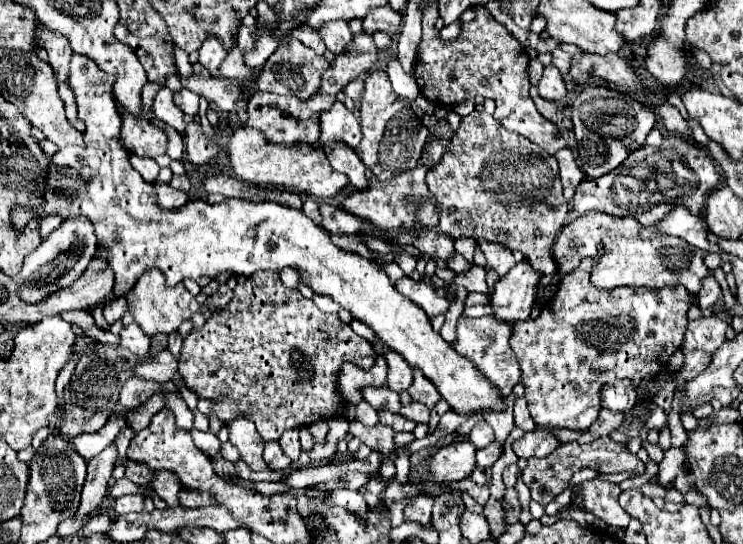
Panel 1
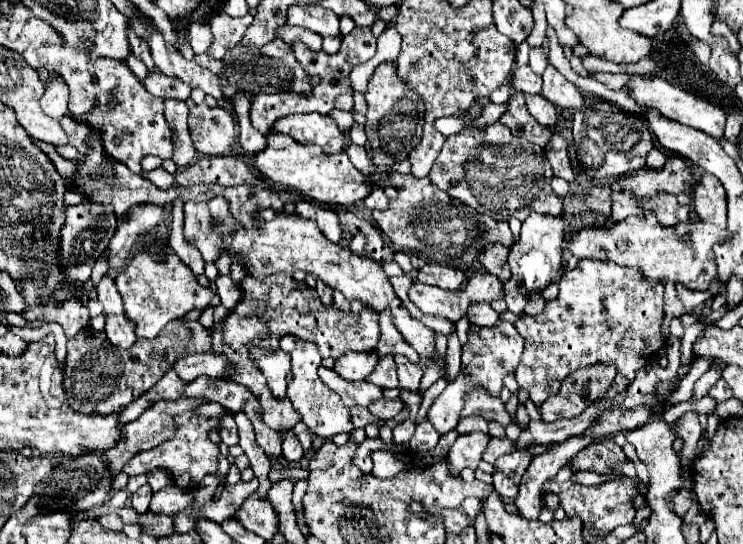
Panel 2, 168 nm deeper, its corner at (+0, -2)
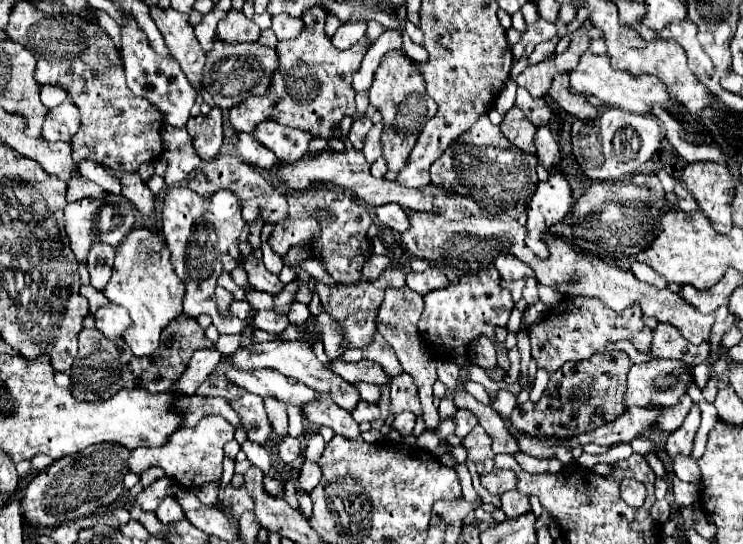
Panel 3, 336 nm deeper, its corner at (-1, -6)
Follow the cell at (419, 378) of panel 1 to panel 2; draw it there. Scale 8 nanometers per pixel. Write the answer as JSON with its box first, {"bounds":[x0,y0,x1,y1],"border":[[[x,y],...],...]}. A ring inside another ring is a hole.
{"bounds":[396,355,424,393],"border":[[[396,355],[396,367],[398,367],[398,379],[400,379],[400,387],[412,393],[418,393],[420,389],[420,381],[424,377],[424,369],[410,363],[404,355]]]}

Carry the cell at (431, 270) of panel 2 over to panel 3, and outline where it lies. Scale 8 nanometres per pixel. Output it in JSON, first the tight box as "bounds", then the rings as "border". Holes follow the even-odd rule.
{"bounds":[407,267,449,295],"border":[[[429,267],[423,273],[415,273],[415,271],[407,273],[407,285],[421,295],[435,291],[435,289],[443,289],[443,287],[447,287],[447,283],[449,283],[449,279],[437,267]]]}

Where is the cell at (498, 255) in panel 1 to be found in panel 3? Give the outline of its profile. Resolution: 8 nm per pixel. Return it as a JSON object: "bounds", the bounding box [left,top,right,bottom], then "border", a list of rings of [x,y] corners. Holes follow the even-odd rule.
{"bounds":[495,253,535,281],"border":[[[503,253],[503,255],[499,255],[499,257],[495,259],[495,267],[497,267],[497,271],[501,273],[501,277],[503,277],[505,281],[525,279],[525,277],[535,277],[533,269],[531,269],[527,263],[519,261],[517,257],[507,255],[507,253]]]}

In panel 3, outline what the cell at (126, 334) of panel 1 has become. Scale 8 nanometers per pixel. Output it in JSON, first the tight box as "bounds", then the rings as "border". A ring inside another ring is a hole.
{"bounds":[95,303,131,339],"border":[[[107,303],[103,307],[99,307],[95,313],[95,327],[99,331],[105,333],[105,337],[109,339],[117,339],[123,335],[123,331],[127,329],[127,323],[131,323],[127,309],[115,305],[115,303]]]}

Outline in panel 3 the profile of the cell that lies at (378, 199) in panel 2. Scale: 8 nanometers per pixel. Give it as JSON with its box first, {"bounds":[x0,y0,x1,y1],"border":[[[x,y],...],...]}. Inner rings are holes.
{"bounds":[375,205,409,233],"border":[[[383,205],[375,209],[377,219],[381,221],[381,225],[393,229],[395,233],[405,233],[409,229],[409,217],[405,213],[405,209],[401,209],[399,205]]]}

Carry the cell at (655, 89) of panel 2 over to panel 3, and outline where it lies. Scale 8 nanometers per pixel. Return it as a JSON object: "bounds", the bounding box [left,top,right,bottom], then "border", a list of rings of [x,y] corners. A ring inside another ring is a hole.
{"bounds":[567,51,673,117],"border":[[[585,51],[579,57],[577,67],[567,71],[567,77],[569,77],[569,91],[573,95],[591,95],[591,97],[595,97],[603,103],[609,103],[611,107],[619,107],[623,111],[631,111],[631,113],[637,113],[637,115],[643,115],[643,117],[651,115],[649,105],[653,105],[653,103],[661,105],[663,109],[673,107],[669,95],[665,93],[663,83],[659,83],[655,77],[641,75],[639,79],[633,79],[631,75],[625,75],[625,71],[615,71],[609,65],[607,55],[595,55],[591,51]]]}

